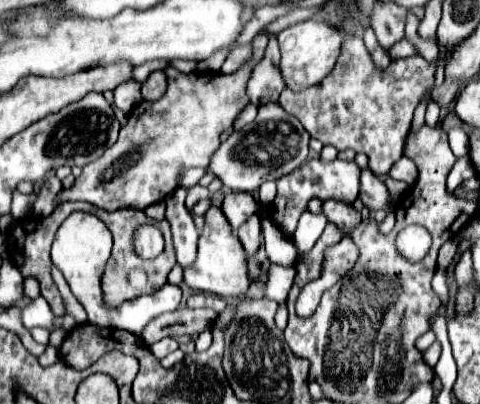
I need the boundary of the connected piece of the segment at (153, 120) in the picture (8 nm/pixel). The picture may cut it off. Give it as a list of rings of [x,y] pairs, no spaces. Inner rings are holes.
[[[257,35],[253,39],[253,57],[245,63],[243,69],[231,75],[209,75],[209,73],[191,73],[185,75],[175,67],[167,67],[167,91],[159,101],[147,103],[141,101],[129,115],[125,127],[121,127],[119,139],[111,145],[97,161],[83,167],[83,175],[77,179],[77,199],[63,199],[63,191],[59,193],[59,201],[89,201],[103,211],[115,211],[119,207],[145,209],[151,203],[157,203],[177,187],[177,173],[181,167],[207,167],[213,149],[219,145],[219,135],[237,119],[245,105],[249,105],[249,97],[245,95],[245,85],[249,81],[249,73],[253,65],[261,61],[265,53],[265,45],[269,39],[265,35]]]

